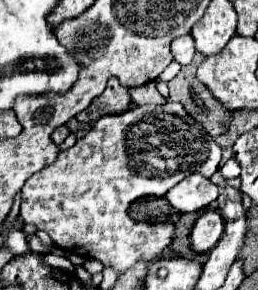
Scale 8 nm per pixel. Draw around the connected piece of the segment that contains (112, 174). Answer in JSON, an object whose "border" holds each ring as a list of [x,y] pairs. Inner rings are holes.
{"border":[[[167,101],[165,105],[141,105],[131,107],[121,115],[101,117],[91,131],[79,139],[67,151],[59,151],[55,163],[43,167],[31,175],[21,189],[21,219],[37,229],[45,231],[55,245],[73,251],[81,257],[99,259],[103,265],[111,265],[117,273],[123,273],[137,259],[153,261],[171,243],[173,225],[171,223],[135,223],[127,215],[127,207],[145,195],[165,195],[173,183],[179,183],[187,173],[201,173],[203,177],[213,177],[221,161],[221,147],[217,141],[197,123],[179,103]]]}

